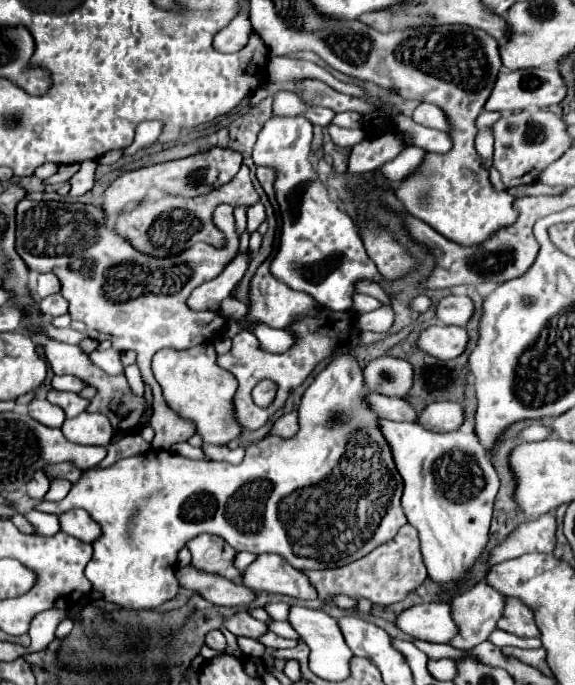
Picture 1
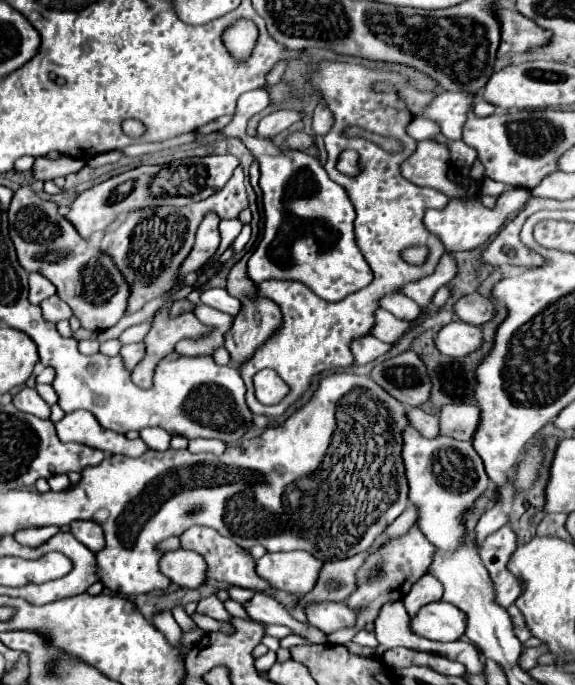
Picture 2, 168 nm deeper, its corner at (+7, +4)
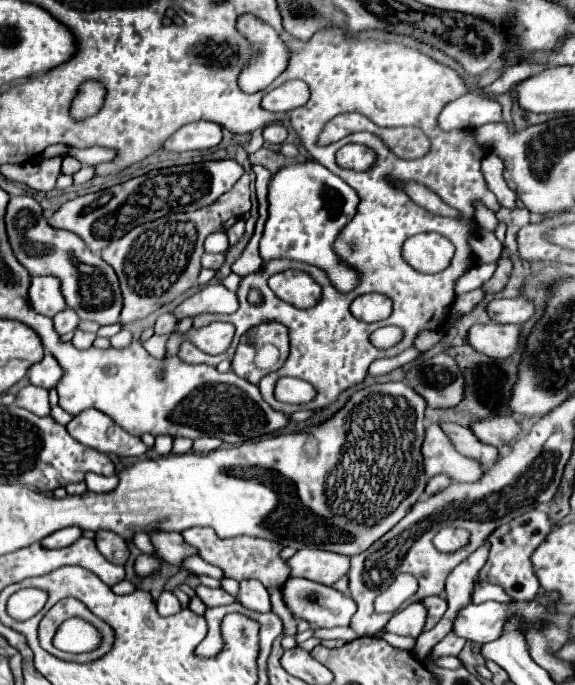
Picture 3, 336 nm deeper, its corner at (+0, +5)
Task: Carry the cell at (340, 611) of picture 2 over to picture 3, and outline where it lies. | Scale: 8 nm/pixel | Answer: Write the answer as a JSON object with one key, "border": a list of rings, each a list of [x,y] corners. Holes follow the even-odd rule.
{"border":[[[289,578],[283,594],[291,612],[317,628],[345,626],[357,610],[351,596],[303,578]]]}

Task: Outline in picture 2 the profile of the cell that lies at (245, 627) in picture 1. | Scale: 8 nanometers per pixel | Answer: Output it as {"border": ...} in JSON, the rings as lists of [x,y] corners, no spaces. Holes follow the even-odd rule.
{"border":[[[210,595],[210,597],[202,599],[202,601],[198,603],[198,613],[208,615],[208,617],[212,617],[212,619],[216,619],[216,621],[228,621],[228,619],[230,619],[228,611],[224,609],[222,601],[220,601],[216,595]]]}

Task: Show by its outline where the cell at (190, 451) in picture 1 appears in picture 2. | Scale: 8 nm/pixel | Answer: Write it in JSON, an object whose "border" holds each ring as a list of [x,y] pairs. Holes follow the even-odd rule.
{"border":[[[142,429],[140,431],[140,437],[144,439],[144,443],[150,449],[166,451],[170,447],[170,433],[164,431],[164,429]]]}

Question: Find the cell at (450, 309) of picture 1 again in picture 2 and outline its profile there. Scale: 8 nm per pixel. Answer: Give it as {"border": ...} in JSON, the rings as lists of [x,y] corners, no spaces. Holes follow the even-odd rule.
{"border":[[[480,293],[462,297],[454,309],[456,309],[458,317],[470,325],[484,325],[490,319],[494,319],[494,315],[496,315],[496,307],[492,305],[492,301],[482,297]]]}

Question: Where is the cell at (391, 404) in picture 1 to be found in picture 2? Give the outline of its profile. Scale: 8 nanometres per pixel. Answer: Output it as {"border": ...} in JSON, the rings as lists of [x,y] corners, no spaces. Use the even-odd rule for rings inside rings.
{"border":[[[412,407],[412,409],[408,409],[408,419],[410,419],[410,425],[416,427],[424,437],[432,439],[432,437],[440,435],[440,423],[438,423],[436,415],[430,415],[418,407]]]}

